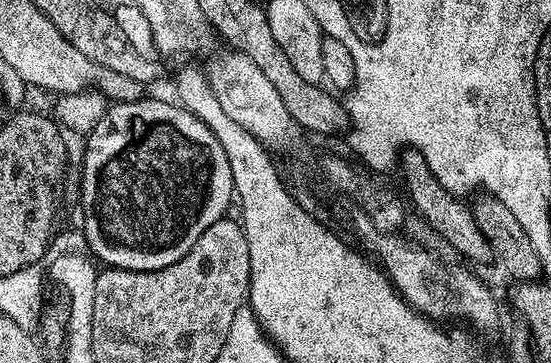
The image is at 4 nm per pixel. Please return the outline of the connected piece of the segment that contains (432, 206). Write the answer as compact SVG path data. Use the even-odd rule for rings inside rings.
M408 149L399 156L398 167L404 170L404 187L412 198L414 206L420 210L419 218L427 223L434 235L438 236L445 244L448 243L464 259L472 263L492 263L494 256L492 247L487 237L478 229L476 218L473 217L469 204L461 201L430 173L430 165L426 165L426 159L418 149Z

